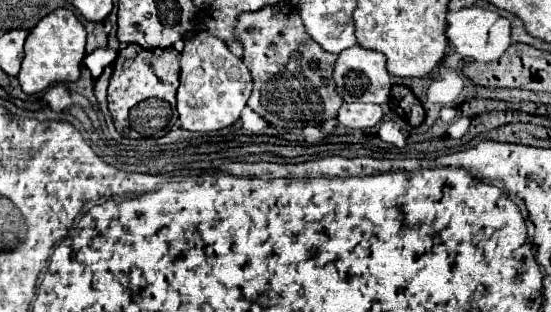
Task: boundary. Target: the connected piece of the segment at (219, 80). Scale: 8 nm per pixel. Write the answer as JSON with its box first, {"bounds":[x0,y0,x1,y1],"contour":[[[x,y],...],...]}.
{"bounds":[176,25,252,131],"contour":[[[198,25],[184,39],[184,49],[180,53],[180,87],[176,91],[176,109],[180,115],[180,127],[186,131],[218,131],[230,127],[238,121],[240,111],[246,107],[246,101],[252,93],[252,77],[240,57],[232,55],[230,49],[218,37],[208,35],[208,31]]]}

